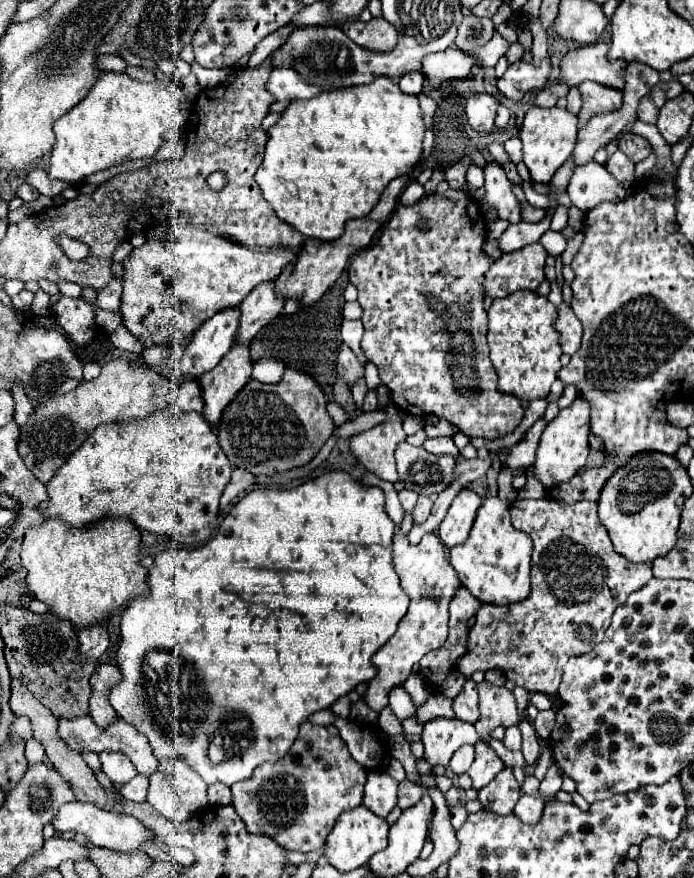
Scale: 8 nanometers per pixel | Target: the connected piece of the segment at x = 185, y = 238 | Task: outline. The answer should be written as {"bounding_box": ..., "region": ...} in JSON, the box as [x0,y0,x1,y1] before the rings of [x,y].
{"bounding_box":[120,227,296,347],"region":[[[202,227],[184,229],[182,233],[176,235],[174,243],[170,243],[170,239],[166,237],[146,239],[142,247],[134,247],[132,253],[124,259],[124,277],[122,277],[124,293],[122,293],[122,305],[120,305],[124,325],[134,337],[142,339],[146,347],[166,345],[166,343],[178,345],[188,333],[198,329],[216,311],[240,305],[240,301],[260,281],[276,279],[280,275],[280,269],[286,263],[290,263],[292,257],[296,257],[292,249],[270,249],[270,251],[248,249],[246,245],[234,239],[222,237]]]}

